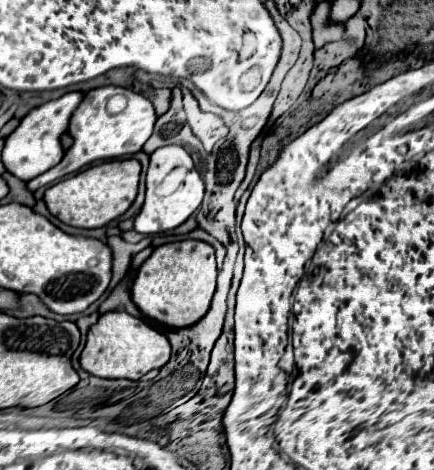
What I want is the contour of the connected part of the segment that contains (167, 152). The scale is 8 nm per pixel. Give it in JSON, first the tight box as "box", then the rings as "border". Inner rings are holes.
{"box":[134,145,204,235],"border":[[[166,145],[150,155],[150,167],[146,175],[146,201],[134,221],[134,229],[142,235],[164,233],[182,225],[202,203],[204,181],[194,167],[192,157],[182,145]]]}

